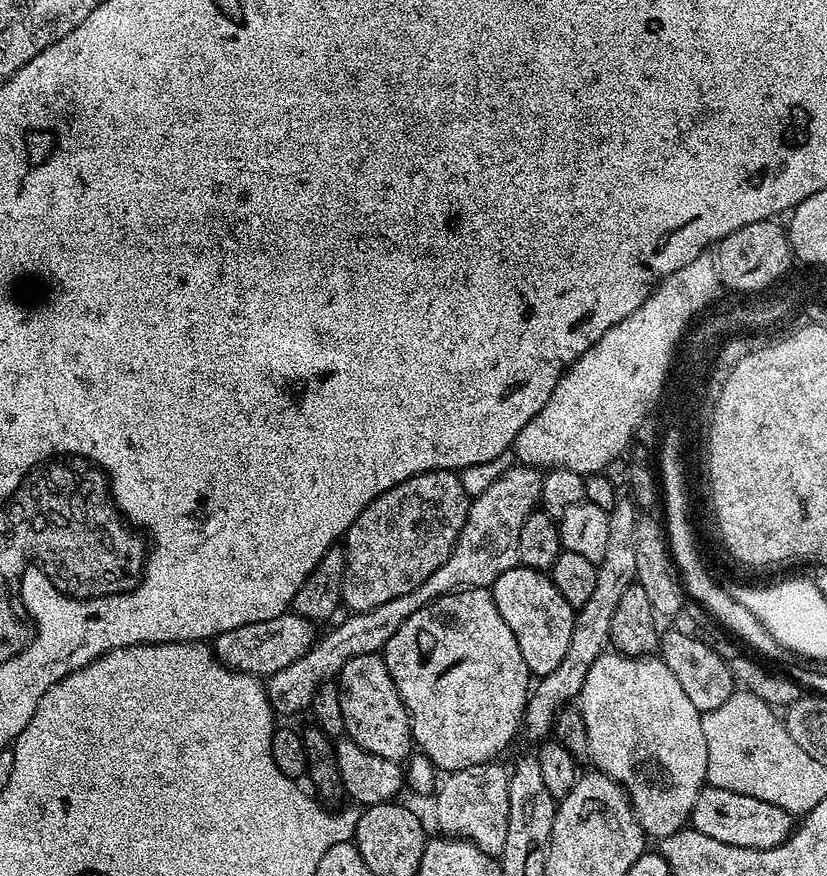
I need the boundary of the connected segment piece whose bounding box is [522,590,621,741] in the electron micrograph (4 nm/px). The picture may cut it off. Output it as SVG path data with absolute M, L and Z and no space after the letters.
M597 590L591 600L583 605L582 615L579 617L576 632L572 636L572 645L566 654L566 658L562 660L558 670L539 677L531 689L528 707L524 710L522 721L523 731L528 731L530 739L539 741L541 738L547 737L553 731L556 718L562 709L571 705L568 703L572 699L575 701L579 697L580 692L584 689L586 676L590 674L590 668L594 666L594 662L605 651L606 645L609 643L612 617L616 615L620 607L620 597L619 591L604 592L604 590Z

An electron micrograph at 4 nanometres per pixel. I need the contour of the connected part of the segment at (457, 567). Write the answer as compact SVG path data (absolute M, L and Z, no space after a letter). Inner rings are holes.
M515 466L509 472L504 472L480 497L473 499L468 505L468 517L464 523L462 534L458 538L456 548L450 554L450 558L446 558L446 562L442 566L438 566L438 570L434 570L434 574L430 574L430 578L426 578L426 582L422 582L422 586L418 586L410 594L402 594L402 598L394 598L390 602L386 602L382 606L378 606L373 612L357 612L349 615L349 620L344 620L337 626L333 632L326 636L321 635L316 643L308 649L307 654L302 658L298 658L298 662L294 662L290 667L284 668L267 681L267 692L288 692L288 684L296 684L296 688L300 688L300 684L321 684L325 680L331 680L339 677L340 671L346 666L346 662L350 662L350 658L361 656L362 654L370 654L375 656L383 653L384 647L390 642L390 638L394 638L394 634L398 630L398 626L402 626L402 622L406 622L406 618L410 618L410 614L414 614L419 608L424 608L433 600L437 600L439 596L447 596L453 590L462 588L488 588L502 574L506 574L506 570L517 567L521 563L519 539L504 540L504 536L519 534L524 531L524 523L527 522L529 516L537 511L540 495L544 492L544 480L539 476L537 469L532 466Z

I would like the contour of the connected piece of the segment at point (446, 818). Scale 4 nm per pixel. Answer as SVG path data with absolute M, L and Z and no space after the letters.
M489 762L487 764L472 764L458 772L447 773L438 784L436 796L436 824L441 828L443 835L448 838L459 838L470 840L476 847L481 848L484 853L493 858L504 855L506 846L506 830L508 829L510 776L504 773L500 762Z

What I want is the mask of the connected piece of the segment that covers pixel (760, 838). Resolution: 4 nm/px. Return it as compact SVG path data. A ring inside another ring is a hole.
M705 787L690 817L691 827L697 828L718 842L726 842L739 848L777 848L783 844L794 831L793 813L785 808L759 800L746 794L731 792L725 788Z

